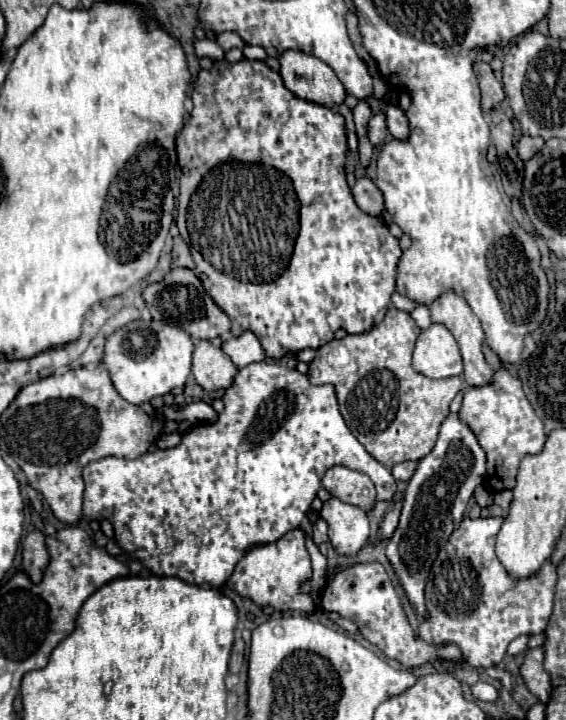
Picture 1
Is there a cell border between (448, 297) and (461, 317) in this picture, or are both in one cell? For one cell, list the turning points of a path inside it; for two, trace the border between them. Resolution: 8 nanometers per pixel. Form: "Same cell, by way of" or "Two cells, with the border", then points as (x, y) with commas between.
Same cell, by way of (452, 315)

